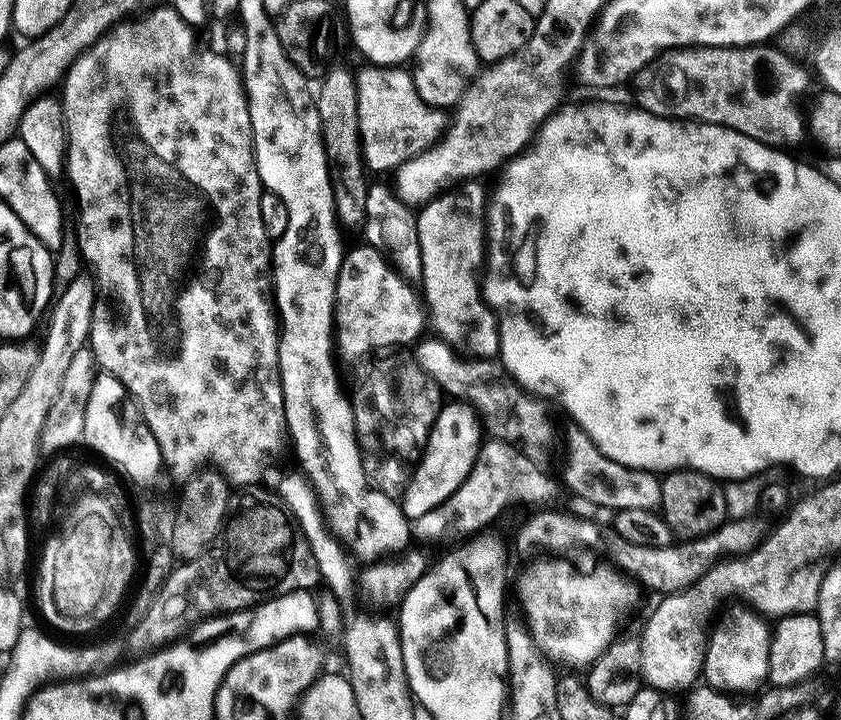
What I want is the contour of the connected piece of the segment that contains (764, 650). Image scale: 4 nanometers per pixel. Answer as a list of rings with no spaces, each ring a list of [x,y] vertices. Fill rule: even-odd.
[[[748,602],[725,603],[719,612],[720,617],[717,618],[712,633],[707,633],[706,636],[703,679],[710,687],[718,688],[722,692],[748,694],[744,692],[767,681],[772,628],[769,621]]]

